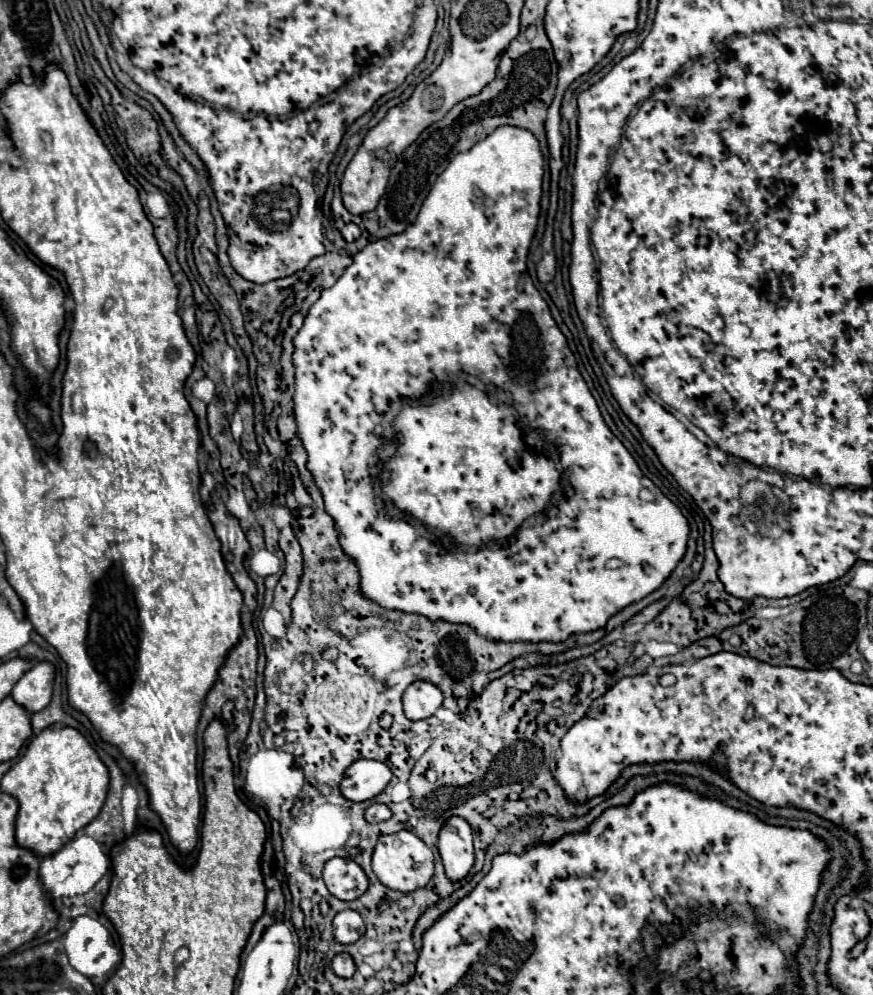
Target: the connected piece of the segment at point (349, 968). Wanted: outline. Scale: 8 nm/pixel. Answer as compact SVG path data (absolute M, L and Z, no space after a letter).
M347 953L335 955L335 959L333 959L331 967L333 967L335 975L339 975L339 977L345 977L345 979L353 977L353 973L355 973L355 963L353 963L351 955L347 955Z

